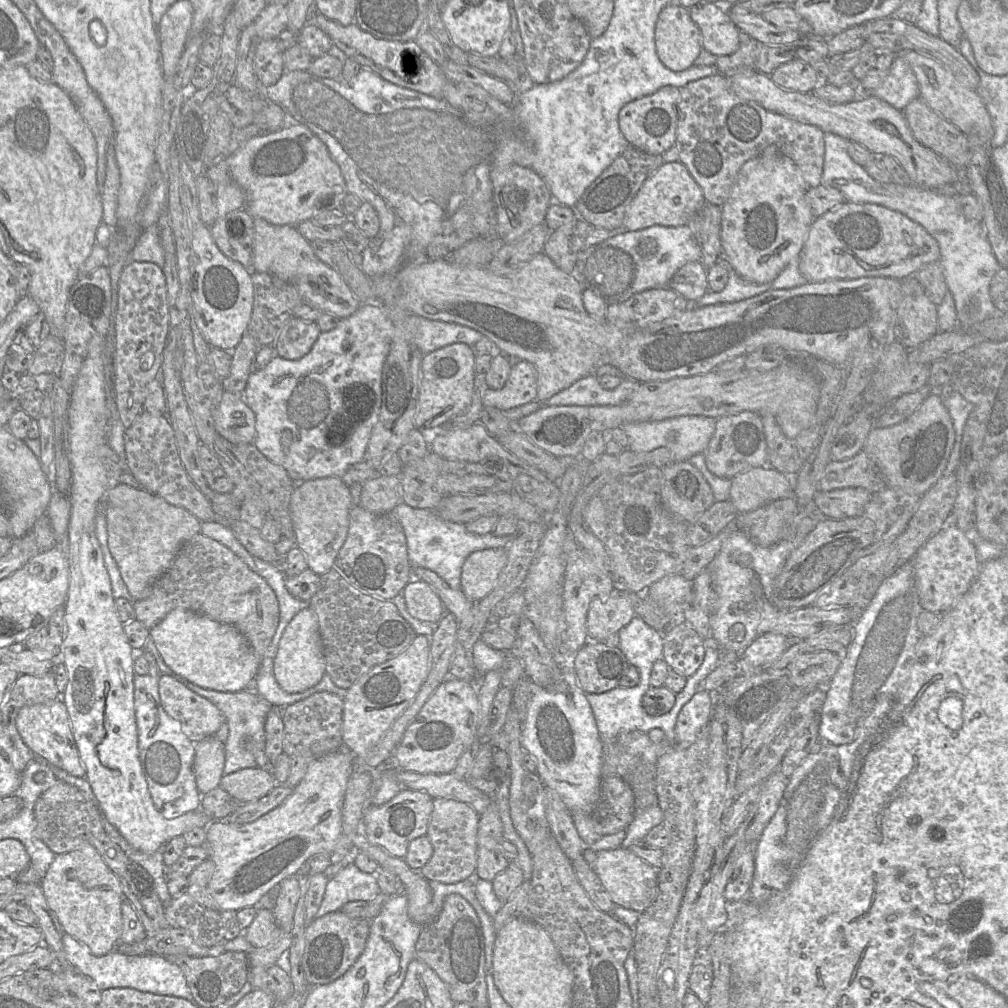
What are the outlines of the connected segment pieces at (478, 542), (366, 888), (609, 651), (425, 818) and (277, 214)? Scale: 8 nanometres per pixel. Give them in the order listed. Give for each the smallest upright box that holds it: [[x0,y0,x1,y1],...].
[[390,503,514,589],[316,862,380,917],[573,640,629,694],[363,788,433,859],[226,122,348,226]]

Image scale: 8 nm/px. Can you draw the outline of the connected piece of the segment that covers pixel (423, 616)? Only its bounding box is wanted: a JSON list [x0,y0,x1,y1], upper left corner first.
[402,577,445,623]

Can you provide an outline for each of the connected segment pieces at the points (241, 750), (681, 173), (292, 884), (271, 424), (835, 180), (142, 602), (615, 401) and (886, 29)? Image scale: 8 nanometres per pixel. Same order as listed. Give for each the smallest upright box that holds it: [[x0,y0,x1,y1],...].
[[144,640,273,774],[583,161,706,249],[272,876,300,934],[243,303,394,483],[821,132,1001,330],[132,533,279,658],[545,374,640,406],[864,17,980,92]]

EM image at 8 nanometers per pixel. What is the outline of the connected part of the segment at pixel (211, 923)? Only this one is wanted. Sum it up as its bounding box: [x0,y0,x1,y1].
[164,893,225,947]

